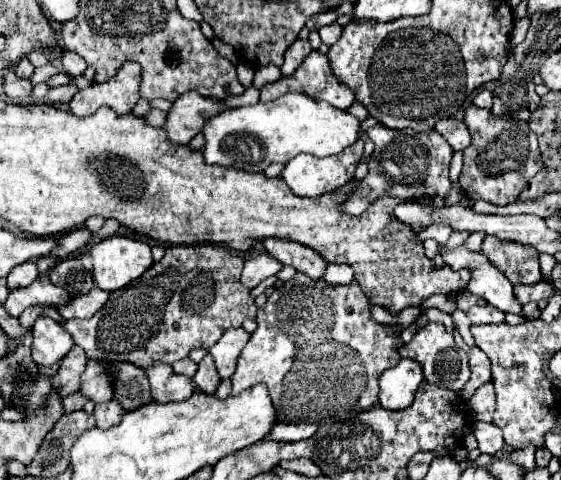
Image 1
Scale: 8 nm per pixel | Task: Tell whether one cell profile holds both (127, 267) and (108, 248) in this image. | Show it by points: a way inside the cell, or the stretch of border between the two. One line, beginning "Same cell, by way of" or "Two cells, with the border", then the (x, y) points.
Same cell, by way of (117, 258)

